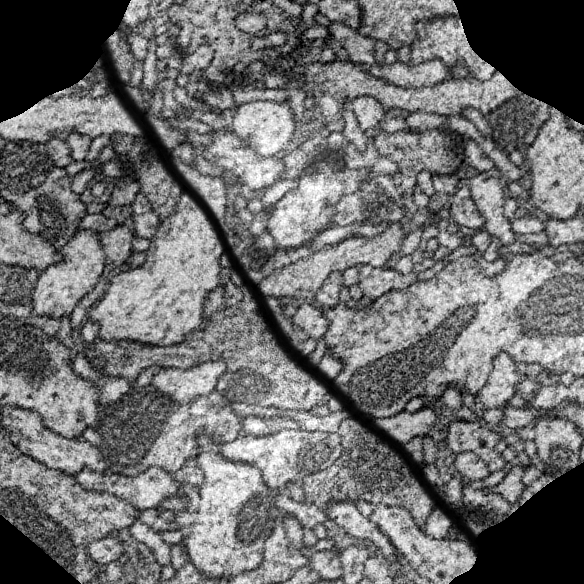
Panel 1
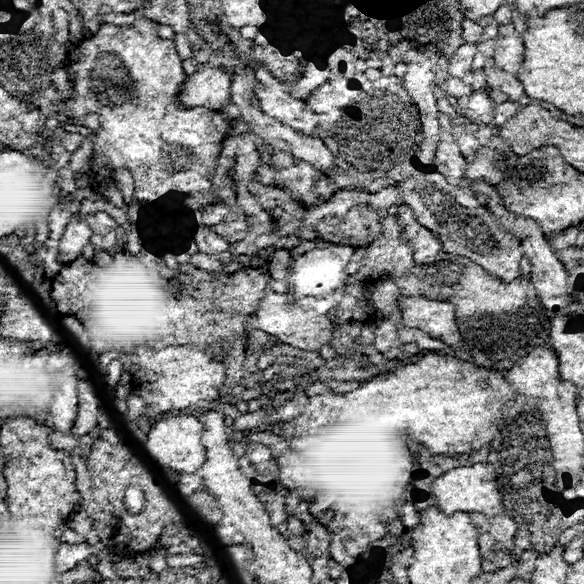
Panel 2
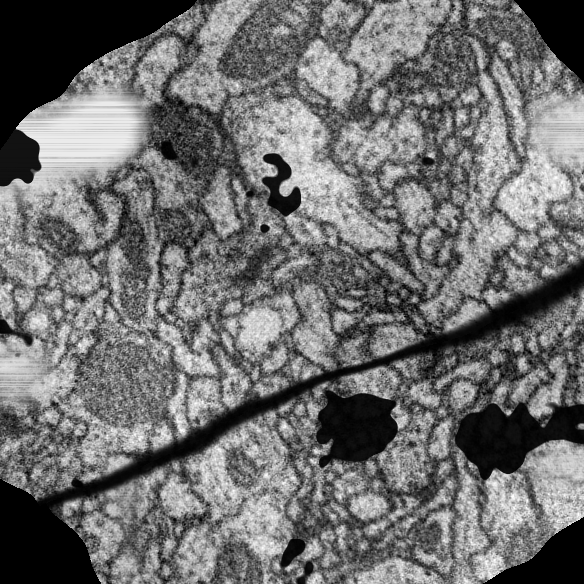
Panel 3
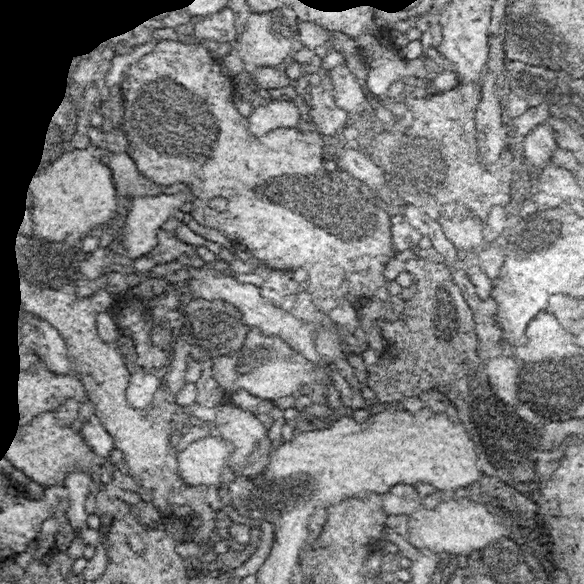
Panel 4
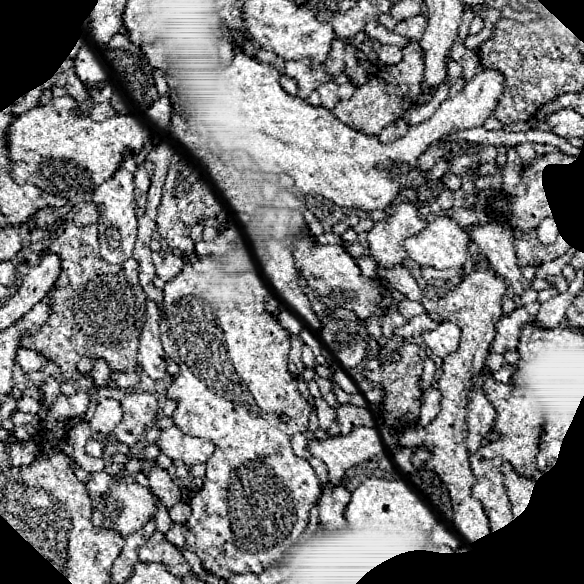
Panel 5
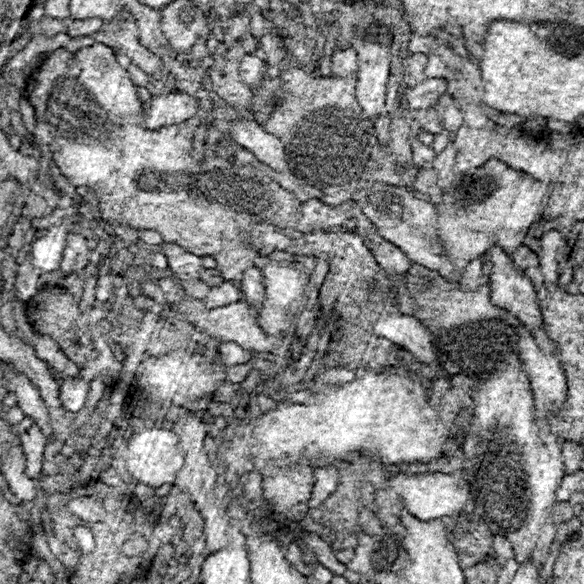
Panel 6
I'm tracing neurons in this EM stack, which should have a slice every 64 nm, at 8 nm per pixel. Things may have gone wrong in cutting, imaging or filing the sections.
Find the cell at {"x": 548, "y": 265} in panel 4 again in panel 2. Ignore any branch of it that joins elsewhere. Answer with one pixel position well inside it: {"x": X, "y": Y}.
{"x": 541, "y": 186}

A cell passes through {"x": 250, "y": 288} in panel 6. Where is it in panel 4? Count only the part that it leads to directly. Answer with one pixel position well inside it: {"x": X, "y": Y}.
{"x": 345, "y": 315}

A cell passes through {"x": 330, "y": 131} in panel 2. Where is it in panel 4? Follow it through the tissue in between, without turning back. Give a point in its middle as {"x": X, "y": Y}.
{"x": 438, "y": 162}

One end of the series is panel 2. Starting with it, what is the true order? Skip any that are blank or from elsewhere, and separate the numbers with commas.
2, 3, 6, 1, 5, 4

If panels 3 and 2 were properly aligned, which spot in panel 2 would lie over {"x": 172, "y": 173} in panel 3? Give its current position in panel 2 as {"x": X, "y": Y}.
{"x": 490, "y": 302}

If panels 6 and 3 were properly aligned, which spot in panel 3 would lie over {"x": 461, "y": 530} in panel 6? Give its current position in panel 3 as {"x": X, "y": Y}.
{"x": 341, "y": 33}

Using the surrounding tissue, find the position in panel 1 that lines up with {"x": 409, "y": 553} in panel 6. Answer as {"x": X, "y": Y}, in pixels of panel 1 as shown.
{"x": 34, "y": 233}

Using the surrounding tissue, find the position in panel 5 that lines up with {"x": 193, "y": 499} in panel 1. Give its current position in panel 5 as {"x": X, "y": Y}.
{"x": 78, "y": 113}

